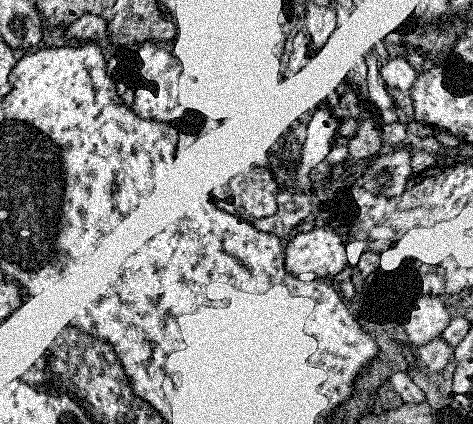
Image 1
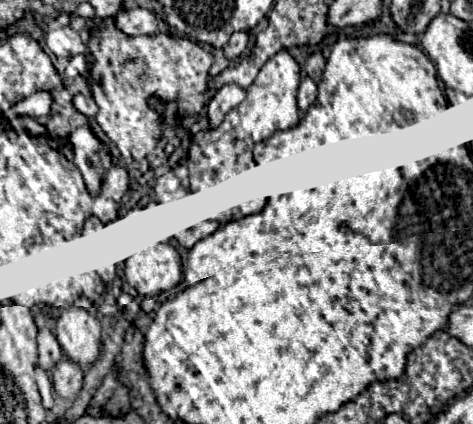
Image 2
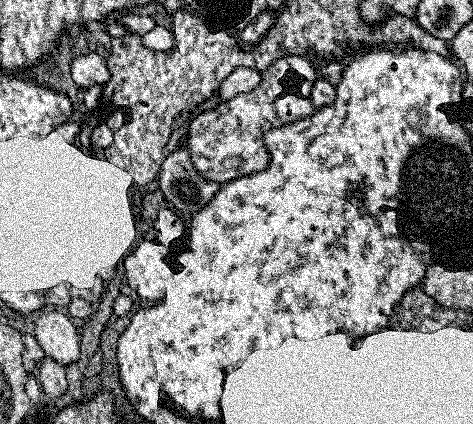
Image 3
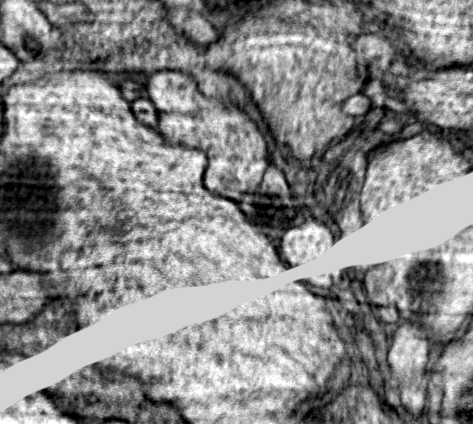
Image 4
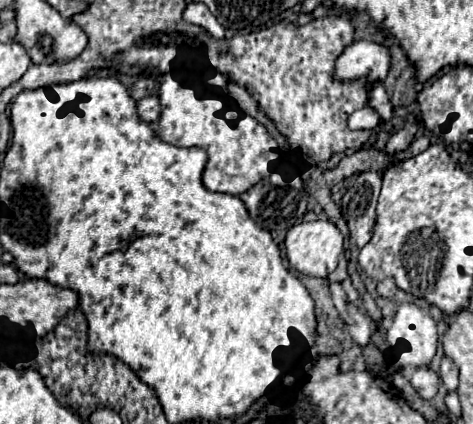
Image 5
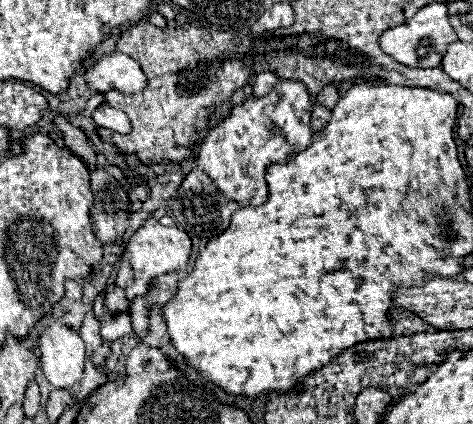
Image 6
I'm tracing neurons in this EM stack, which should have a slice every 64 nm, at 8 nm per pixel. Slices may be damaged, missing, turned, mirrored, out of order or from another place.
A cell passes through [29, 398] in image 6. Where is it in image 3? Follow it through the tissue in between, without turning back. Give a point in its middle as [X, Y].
[33, 352]

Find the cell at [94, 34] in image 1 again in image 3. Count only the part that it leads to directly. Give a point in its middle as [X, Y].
[391, 0]

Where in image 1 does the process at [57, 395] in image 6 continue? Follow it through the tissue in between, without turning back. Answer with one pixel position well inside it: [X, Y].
[433, 355]

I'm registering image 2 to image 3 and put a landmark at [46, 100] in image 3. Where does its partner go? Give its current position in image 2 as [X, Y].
[25, 72]

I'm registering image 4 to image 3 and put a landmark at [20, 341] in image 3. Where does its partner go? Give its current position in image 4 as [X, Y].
[444, 354]

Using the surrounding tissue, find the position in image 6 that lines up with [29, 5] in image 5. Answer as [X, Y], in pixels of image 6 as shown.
[444, 5]

